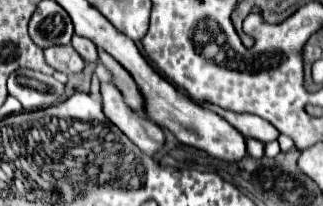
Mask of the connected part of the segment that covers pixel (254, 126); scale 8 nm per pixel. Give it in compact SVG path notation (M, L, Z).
M198 102L198 106L208 108L208 110L220 114L224 120L228 120L230 124L234 124L246 138L256 138L260 142L272 142L280 134L270 122L266 122L260 116L254 116L254 114L238 114L238 112L232 112L232 110L224 110L220 106L212 106L208 102Z

